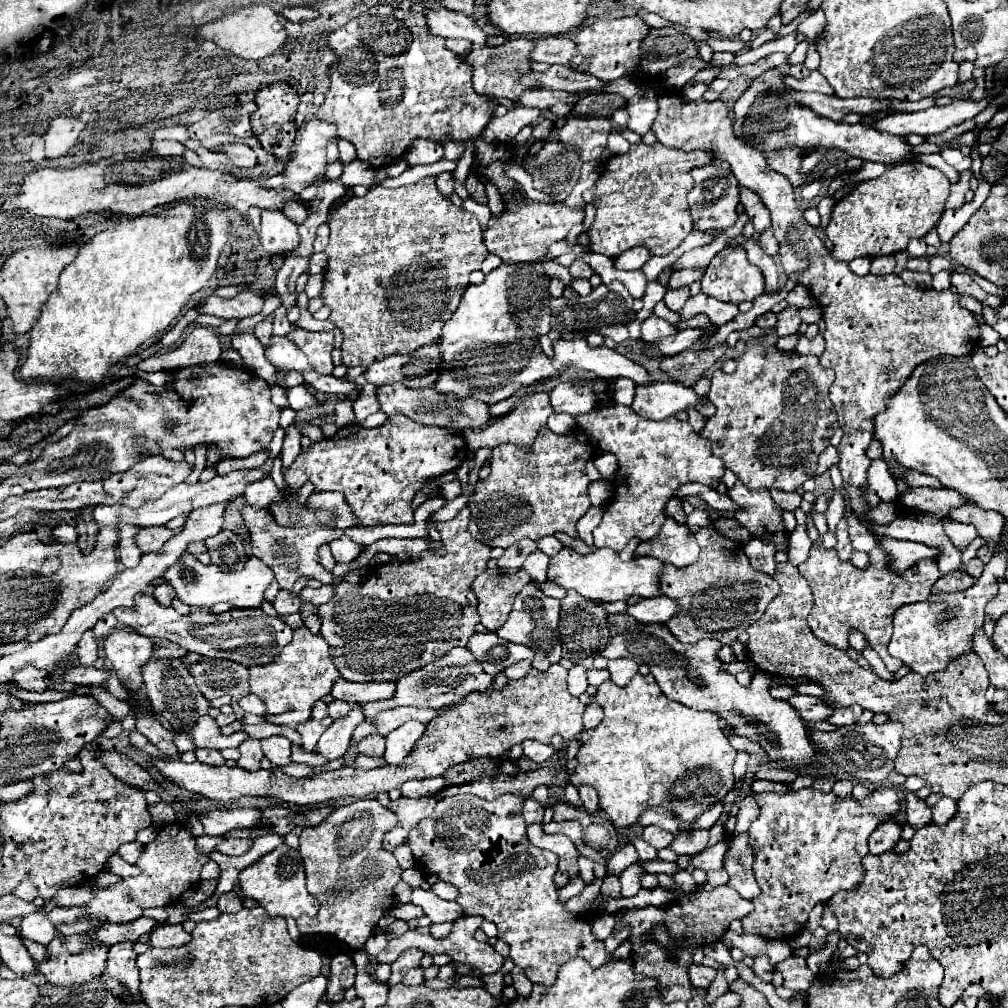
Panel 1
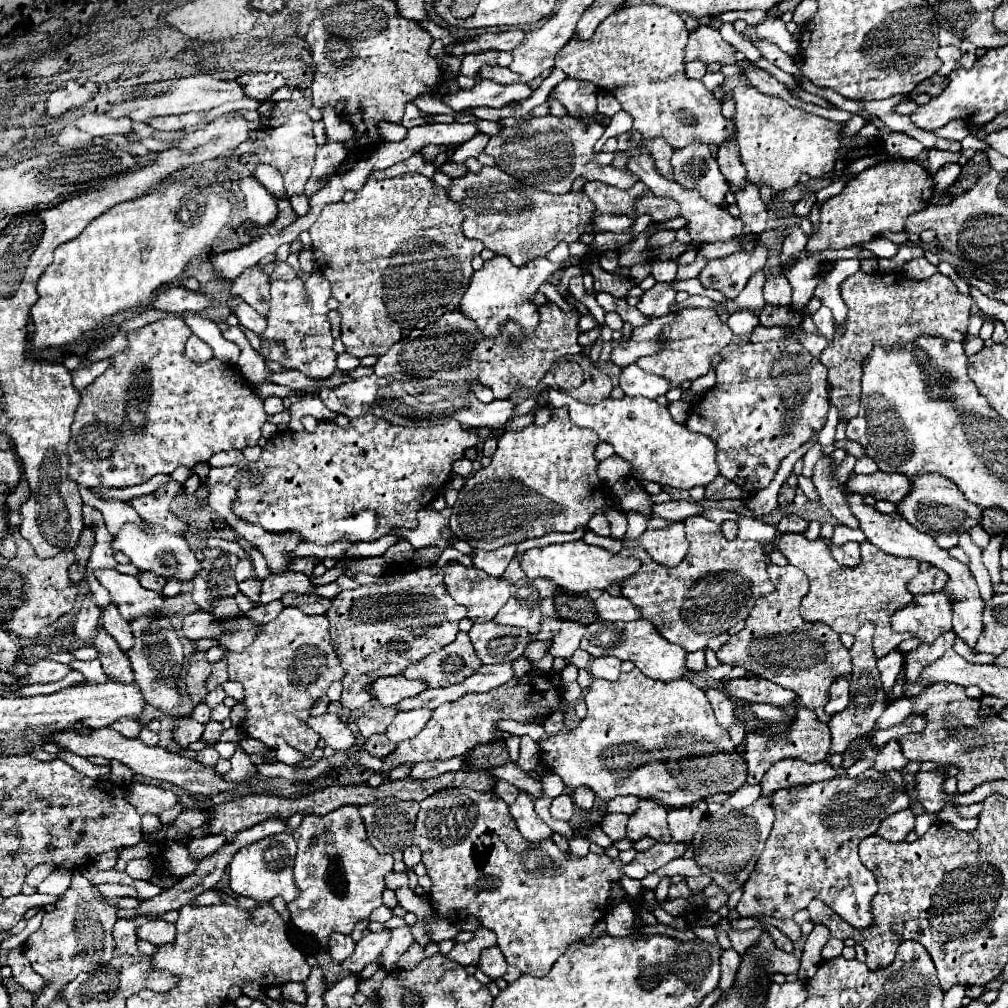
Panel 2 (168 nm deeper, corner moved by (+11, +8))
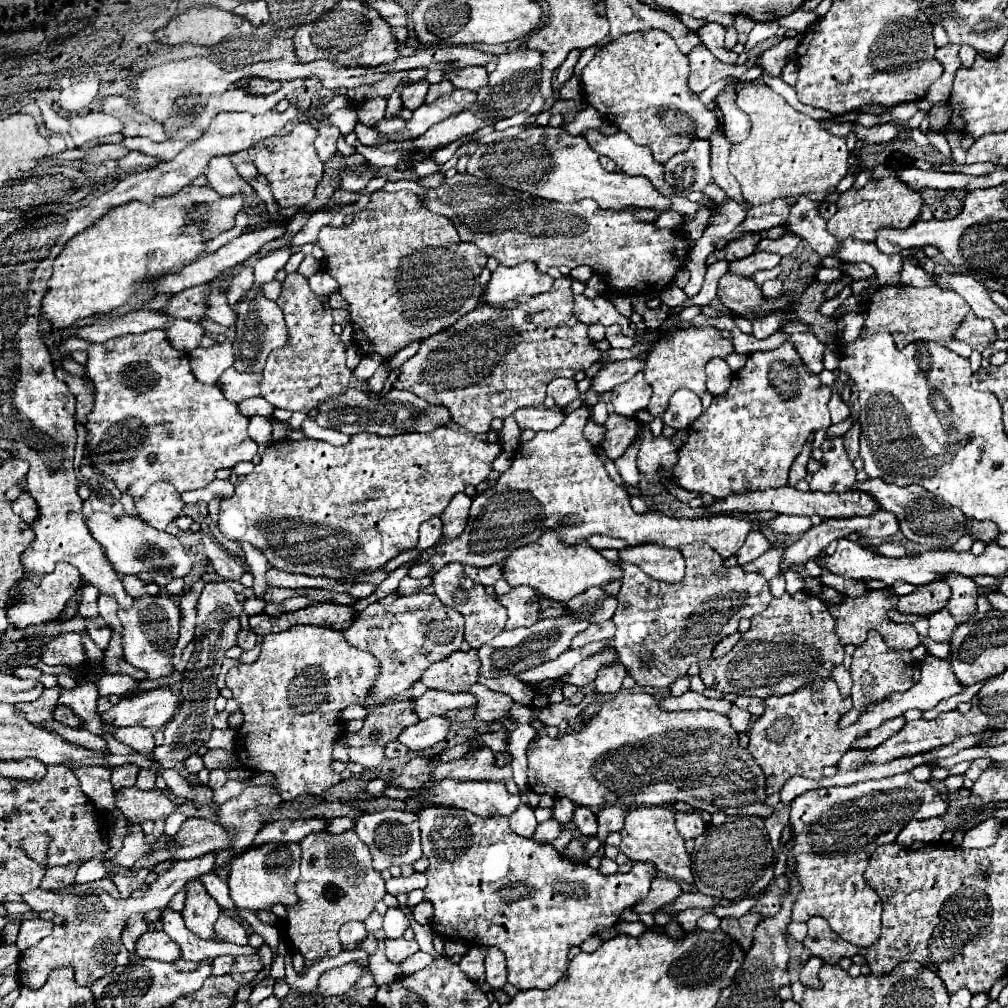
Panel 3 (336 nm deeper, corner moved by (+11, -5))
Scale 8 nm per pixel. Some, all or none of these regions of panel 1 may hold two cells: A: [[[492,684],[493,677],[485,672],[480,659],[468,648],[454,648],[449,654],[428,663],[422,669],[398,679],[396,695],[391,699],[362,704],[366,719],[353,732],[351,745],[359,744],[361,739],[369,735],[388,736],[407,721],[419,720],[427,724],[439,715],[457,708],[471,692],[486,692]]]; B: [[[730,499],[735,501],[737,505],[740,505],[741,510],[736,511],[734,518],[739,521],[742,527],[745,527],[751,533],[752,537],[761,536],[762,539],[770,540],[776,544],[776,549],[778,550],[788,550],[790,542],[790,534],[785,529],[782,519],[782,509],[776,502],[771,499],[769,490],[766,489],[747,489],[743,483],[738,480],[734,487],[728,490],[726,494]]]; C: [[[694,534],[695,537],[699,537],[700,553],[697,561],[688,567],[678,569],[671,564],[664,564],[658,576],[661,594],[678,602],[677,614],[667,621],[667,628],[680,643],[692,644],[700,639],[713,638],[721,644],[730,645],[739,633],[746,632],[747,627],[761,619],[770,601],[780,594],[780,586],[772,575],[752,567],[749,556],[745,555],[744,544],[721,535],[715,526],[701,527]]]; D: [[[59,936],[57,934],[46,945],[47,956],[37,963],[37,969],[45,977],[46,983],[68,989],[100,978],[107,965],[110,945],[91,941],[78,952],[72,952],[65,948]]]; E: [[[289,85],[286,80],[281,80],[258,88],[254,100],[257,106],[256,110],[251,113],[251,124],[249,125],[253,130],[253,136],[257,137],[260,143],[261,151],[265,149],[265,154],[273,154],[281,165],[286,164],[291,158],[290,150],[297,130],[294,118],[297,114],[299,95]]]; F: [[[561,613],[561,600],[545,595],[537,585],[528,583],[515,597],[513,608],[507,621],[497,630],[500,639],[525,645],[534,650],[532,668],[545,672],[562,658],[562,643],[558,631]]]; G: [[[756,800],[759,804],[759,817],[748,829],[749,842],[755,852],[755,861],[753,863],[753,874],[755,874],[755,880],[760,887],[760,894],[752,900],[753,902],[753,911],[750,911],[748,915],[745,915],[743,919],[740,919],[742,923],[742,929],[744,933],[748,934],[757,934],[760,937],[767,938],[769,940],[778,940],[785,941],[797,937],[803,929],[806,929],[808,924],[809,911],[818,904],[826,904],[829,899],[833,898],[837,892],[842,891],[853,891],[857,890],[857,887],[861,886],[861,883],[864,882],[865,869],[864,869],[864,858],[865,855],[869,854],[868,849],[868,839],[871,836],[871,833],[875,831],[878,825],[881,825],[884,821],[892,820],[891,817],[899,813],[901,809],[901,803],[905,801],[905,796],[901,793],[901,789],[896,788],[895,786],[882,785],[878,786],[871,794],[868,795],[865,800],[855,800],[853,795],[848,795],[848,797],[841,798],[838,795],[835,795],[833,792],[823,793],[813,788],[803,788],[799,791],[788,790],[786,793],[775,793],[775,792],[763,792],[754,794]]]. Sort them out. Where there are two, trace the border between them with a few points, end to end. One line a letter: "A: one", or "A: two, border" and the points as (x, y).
A: two, border (464, 699), (461, 697), (436, 708), (394, 706), (381, 710), (372, 718), (366, 718)
B: one
C: one
D: one
E: one
F: one
G: one

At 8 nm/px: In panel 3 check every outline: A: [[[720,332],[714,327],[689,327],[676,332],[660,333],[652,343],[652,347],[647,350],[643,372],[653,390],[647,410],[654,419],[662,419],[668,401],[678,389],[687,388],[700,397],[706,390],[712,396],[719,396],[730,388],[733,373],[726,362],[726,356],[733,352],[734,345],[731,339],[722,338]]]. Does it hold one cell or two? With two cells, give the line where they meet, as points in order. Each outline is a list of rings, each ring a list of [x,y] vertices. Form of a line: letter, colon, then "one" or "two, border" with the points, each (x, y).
A: two, border (725, 359), (722, 357), (712, 357), (705, 364), (704, 372), (707, 389)

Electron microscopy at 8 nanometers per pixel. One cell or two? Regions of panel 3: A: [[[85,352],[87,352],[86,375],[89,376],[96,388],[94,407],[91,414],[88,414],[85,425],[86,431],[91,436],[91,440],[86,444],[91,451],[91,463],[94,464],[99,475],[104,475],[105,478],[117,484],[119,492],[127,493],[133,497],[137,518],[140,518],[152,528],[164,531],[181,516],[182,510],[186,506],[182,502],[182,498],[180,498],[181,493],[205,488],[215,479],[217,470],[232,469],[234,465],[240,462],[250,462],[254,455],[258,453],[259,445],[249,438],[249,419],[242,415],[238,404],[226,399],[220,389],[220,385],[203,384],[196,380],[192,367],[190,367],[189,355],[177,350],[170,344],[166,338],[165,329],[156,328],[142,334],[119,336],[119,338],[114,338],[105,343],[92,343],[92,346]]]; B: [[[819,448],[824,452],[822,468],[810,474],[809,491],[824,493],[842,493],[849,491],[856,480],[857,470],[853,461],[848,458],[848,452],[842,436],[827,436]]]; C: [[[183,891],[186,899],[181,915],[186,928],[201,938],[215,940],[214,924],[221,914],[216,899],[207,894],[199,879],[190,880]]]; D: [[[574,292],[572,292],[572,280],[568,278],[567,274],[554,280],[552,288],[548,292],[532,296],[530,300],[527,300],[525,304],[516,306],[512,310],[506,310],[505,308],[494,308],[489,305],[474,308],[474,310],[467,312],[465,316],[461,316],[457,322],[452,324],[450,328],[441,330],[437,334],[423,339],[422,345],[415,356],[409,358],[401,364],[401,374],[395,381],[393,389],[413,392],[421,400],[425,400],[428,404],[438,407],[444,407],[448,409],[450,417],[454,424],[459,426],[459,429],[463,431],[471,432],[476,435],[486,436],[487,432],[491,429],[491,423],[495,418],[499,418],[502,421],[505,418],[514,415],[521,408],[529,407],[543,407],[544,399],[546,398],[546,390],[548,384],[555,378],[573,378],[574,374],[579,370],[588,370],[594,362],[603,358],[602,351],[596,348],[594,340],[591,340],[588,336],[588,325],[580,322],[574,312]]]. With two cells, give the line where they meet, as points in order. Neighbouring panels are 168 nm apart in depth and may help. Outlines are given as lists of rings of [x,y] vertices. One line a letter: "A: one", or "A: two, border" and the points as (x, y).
A: two, border (181, 492), (170, 482), (159, 480), (152, 483), (134, 500)
B: one
C: one
D: one

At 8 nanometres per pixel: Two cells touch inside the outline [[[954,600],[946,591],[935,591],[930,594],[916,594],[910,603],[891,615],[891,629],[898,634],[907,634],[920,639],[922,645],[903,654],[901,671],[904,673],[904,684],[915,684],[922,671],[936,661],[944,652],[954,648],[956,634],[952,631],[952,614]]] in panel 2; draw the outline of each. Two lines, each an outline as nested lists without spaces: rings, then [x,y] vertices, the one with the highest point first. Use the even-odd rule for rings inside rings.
[[[946,591],[916,594],[910,603],[891,615],[891,629],[931,645],[939,635],[952,631],[954,600]]]
[[[948,631],[939,635],[931,645],[920,645],[917,649],[903,654],[901,671],[904,673],[904,684],[915,684],[919,680],[922,671],[936,661],[944,652],[954,648],[956,634]]]

